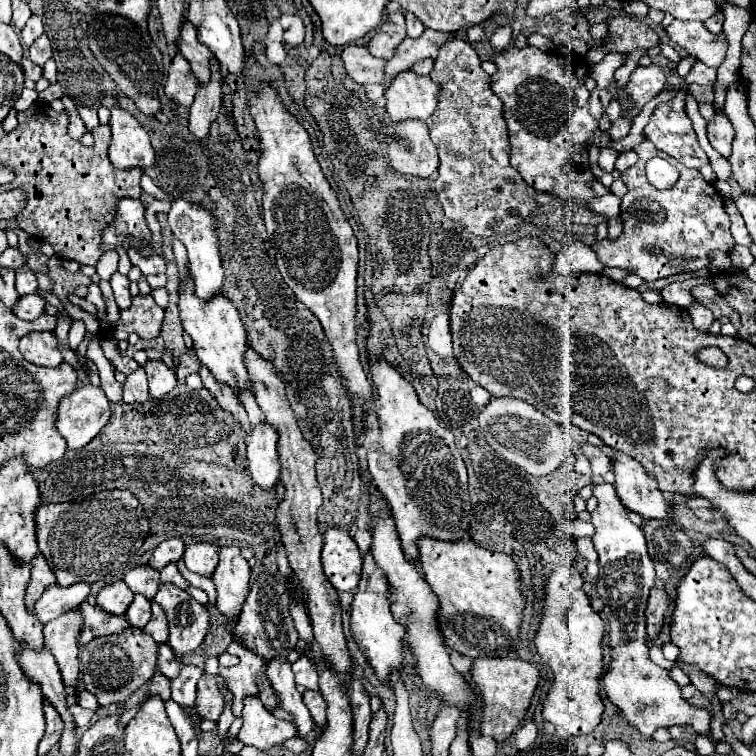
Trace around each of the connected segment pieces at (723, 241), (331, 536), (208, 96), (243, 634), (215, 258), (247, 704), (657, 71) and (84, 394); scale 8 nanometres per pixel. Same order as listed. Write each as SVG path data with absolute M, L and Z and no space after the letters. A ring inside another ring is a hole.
M644 140L636 148L638 164L622 172L620 180L626 184L628 192L622 198L622 220L624 232L614 242L594 242L592 250L604 266L620 268L628 274L636 274L642 280L668 278L674 272L700 270L710 264L708 252L724 250L734 246L730 234L730 218L724 210L724 200L712 184L708 184L698 170L686 168L676 159L652 148L652 142ZM652 156L662 156L677 167L680 172L678 182L668 190L658 190L646 180L644 162Z
M328 528L324 532L322 568L338 592L356 590L362 574L362 556L346 530Z
M212 60L212 80L198 88L194 104L190 106L190 124L188 124L188 128L190 128L190 132L196 140L204 140L208 136L210 124L218 118L218 112L220 112L222 78L220 78L218 68L220 68L220 62Z
M260 574L252 582L252 590L242 606L242 612L236 622L236 634L244 642L246 650L252 650L254 654L260 654L264 660L270 660L274 656L286 656L290 650L296 648L298 634L294 630L292 618L290 618L290 608L288 608L288 592L284 590L284 584L280 578L272 574Z
M178 198L172 202L172 208L168 212L168 224L172 228L172 234L186 246L188 250L188 260L190 260L190 276L194 280L194 292L200 300L214 298L220 294L222 288L222 278L224 278L224 268L218 252L218 236L216 228L212 228L212 214L206 212L204 208L186 202L184 198Z
M258 698L244 700L242 722L244 724L238 734L240 742L264 752L296 736L296 728L292 723L274 718Z
M656 64L650 66L638 66L626 84L626 92L632 100L632 114L628 118L632 120L646 102L650 102L662 88L666 86L666 76L664 70Z
M86 384L60 400L56 428L68 448L86 446L110 420L110 404L102 388Z

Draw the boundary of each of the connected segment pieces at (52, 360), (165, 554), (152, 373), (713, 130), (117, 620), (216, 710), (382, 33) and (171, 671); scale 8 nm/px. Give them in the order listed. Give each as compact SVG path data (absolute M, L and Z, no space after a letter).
M31 332L23 336L19 343L19 350L32 364L38 366L58 366L64 362L58 340L54 332Z
M168 538L162 544L158 544L158 548L152 552L148 564L152 568L160 570L162 566L168 566L172 562L178 562L182 558L182 554L184 554L184 548L186 546L184 546L184 542L180 538Z
M150 360L144 366L146 374L148 374L148 384L150 384L150 394L154 398L160 398L164 394L168 394L174 386L176 386L176 374L160 360Z
M712 104L712 106L714 106L714 120L708 122L708 128L706 128L708 130L708 140L710 140L710 146L714 150L718 150L724 158L728 158L730 152L732 152L734 130L732 130L730 120L722 114L722 110L716 104Z
M84 602L80 604L82 610L82 632L80 632L80 644L88 644L96 636L114 634L120 630L126 630L130 624L124 616L112 616L102 612L98 606Z
M204 674L196 686L196 710L206 720L218 720L224 710L224 694L220 686L226 684L222 676Z
M390 12L388 18L382 22L382 26L374 32L374 36L368 40L366 48L376 58L392 58L398 44L406 38L406 22L402 12Z
M168 644L158 646L158 670L170 680L180 674L180 662L176 660L176 656Z

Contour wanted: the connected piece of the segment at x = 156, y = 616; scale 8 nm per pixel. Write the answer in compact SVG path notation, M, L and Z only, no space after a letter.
M152 602L152 618L150 622L144 626L144 630L158 642L158 644L164 644L168 642L168 622L166 622L166 614L164 610Z

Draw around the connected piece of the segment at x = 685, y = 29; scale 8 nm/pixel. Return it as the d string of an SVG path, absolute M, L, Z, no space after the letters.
M674 20L668 28L668 38L682 46L690 56L698 58L700 62L708 66L720 66L726 56L726 36L712 34L704 28L702 22L684 22L684 20Z

